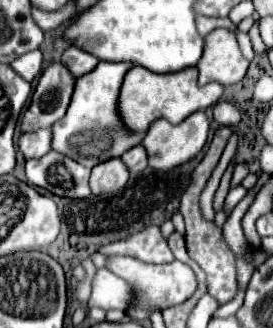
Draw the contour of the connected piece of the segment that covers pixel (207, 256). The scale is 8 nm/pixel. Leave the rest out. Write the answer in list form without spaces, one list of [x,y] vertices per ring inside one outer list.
[[[221,126],[211,144],[209,144],[209,150],[205,154],[205,158],[201,160],[201,164],[195,168],[193,172],[193,180],[189,184],[189,188],[185,190],[185,194],[181,196],[181,214],[185,218],[185,228],[187,228],[187,234],[185,234],[185,240],[187,240],[187,252],[189,256],[203,268],[203,272],[207,274],[207,292],[219,302],[219,304],[225,304],[229,302],[235,292],[237,292],[237,280],[235,280],[235,258],[233,258],[233,252],[229,250],[229,246],[225,244],[223,236],[221,236],[221,230],[215,228],[213,222],[203,222],[201,218],[201,212],[199,212],[199,194],[201,190],[205,188],[205,182],[209,180],[211,176],[211,170],[217,166],[223,150],[225,150],[225,144],[227,140],[231,138],[231,128],[227,126]]]

